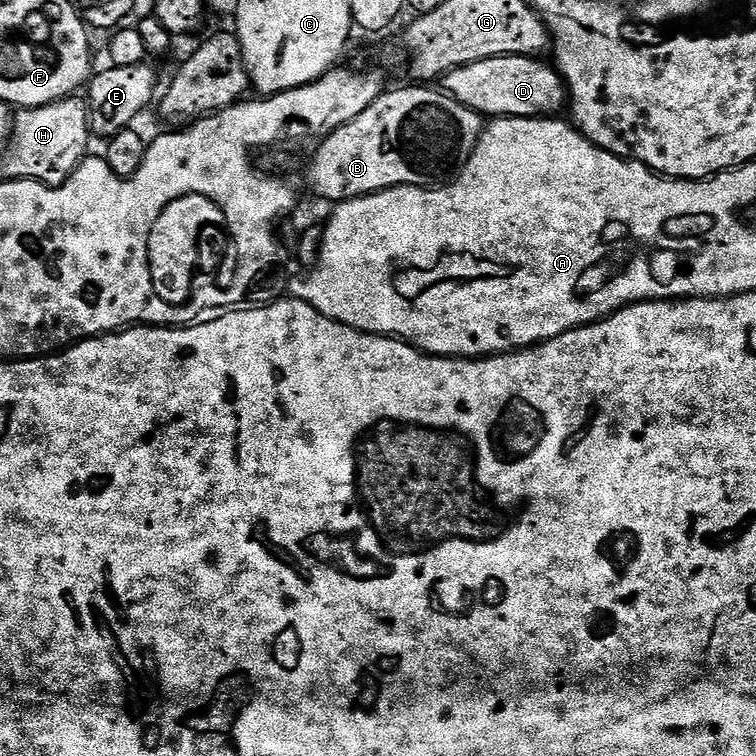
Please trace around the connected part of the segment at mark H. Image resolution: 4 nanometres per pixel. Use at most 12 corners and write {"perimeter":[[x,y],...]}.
{"perimeter":[[88,101],[15,113],[4,176],[56,188],[89,155]]}

